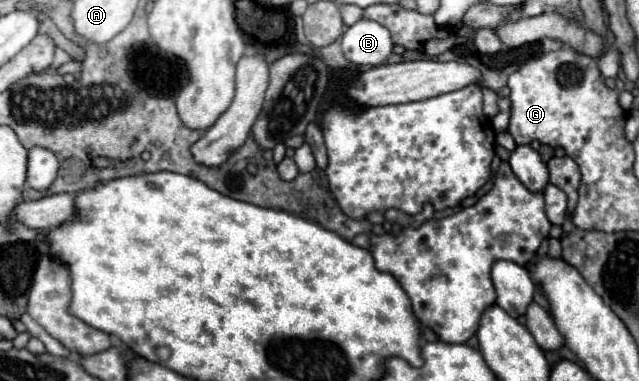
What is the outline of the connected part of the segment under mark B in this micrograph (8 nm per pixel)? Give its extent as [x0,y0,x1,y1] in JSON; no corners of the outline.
[342,19,392,65]

